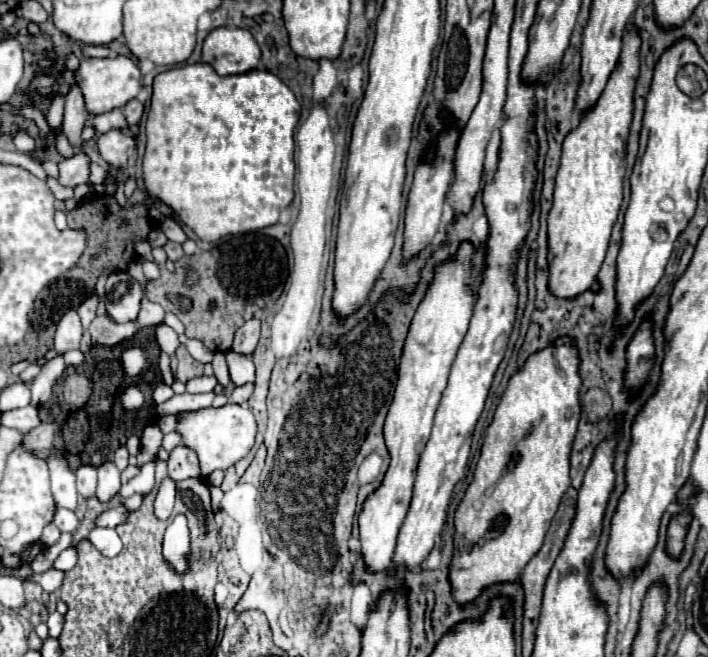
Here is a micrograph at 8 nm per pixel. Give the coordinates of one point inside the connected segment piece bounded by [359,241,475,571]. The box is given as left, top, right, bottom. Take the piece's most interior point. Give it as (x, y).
(441, 320)

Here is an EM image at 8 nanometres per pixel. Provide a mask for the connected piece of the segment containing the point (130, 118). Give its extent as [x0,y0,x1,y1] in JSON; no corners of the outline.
[123,99,143,125]

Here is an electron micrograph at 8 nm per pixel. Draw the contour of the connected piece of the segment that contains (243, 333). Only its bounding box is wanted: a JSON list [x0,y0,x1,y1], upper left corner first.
[231,317,261,355]

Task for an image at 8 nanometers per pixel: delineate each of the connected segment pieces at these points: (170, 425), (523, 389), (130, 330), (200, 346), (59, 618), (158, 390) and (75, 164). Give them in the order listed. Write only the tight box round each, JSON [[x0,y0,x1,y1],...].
[[159,403,257,477],[449,337,581,603],[89,317,137,347],[179,335,214,364],[47,611,63,639],[153,383,173,403],[59,153,89,187]]

